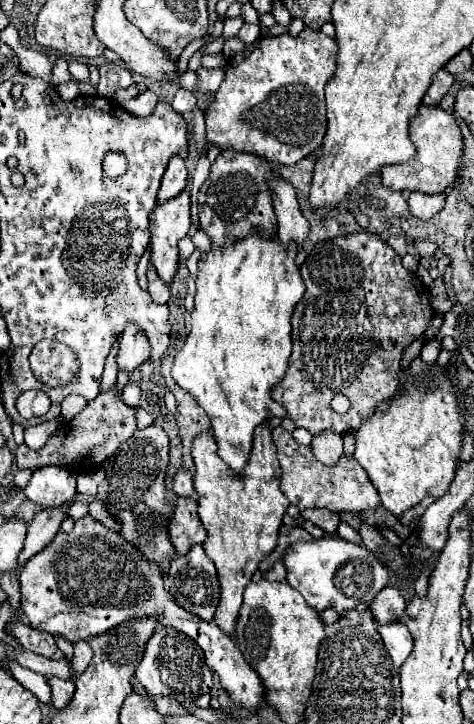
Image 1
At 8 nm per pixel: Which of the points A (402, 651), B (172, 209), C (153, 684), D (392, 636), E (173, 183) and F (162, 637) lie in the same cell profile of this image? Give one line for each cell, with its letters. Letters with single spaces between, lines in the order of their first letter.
A D
B
C F
E

